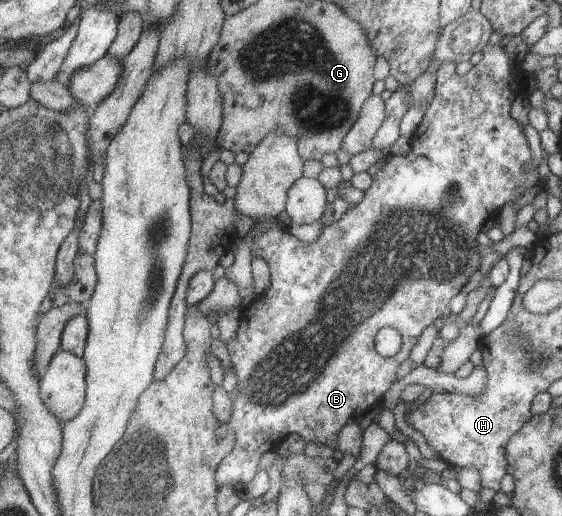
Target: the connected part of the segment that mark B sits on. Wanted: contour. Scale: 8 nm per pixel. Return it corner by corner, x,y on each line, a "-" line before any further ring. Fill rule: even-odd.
499,43
487,44
482,51
482,59
478,64
463,75
455,71
455,63
443,63
437,73
437,91
435,99
425,111
424,117
411,138
411,149
405,156
390,156
385,165
373,175
373,185
365,192
365,197
359,205
350,206
346,213
322,231
317,241
305,242
295,237
287,226
281,222
271,224
267,231
255,237
253,241
253,257
265,259
269,264
272,273
272,280
269,289
262,293
256,302
247,310
247,315
241,320
241,327
237,332
237,337
229,341
226,345
230,351
233,361
233,369
239,379
239,395
237,395
233,405
233,419
229,423
230,429
235,430
236,445
235,449
219,464
217,481
219,485
231,485
233,490
240,493
253,481
259,473
259,461
265,453
275,450
278,443
287,435
297,433
301,435
307,443
319,443
337,448
340,432
345,425
353,419
360,419
373,408
382,406
382,401
386,393
390,391
395,382
400,380
399,367
403,365
405,359
411,361
411,353
421,335
425,333
427,327
433,323
445,322
454,318
449,310
449,301
459,295
459,292
469,277
479,271
482,253
479,251
479,233
488,219
496,220
499,213
507,203
519,199
525,191
533,189
539,183
539,171
533,167
533,151
529,143
525,130
513,119
511,115
511,105
518,96
511,87
517,83
517,71
513,65
513,59
505,53
505,49
-
386,327
397,327
405,339
405,350
395,357
383,357
379,355
375,345
375,337
381,329

